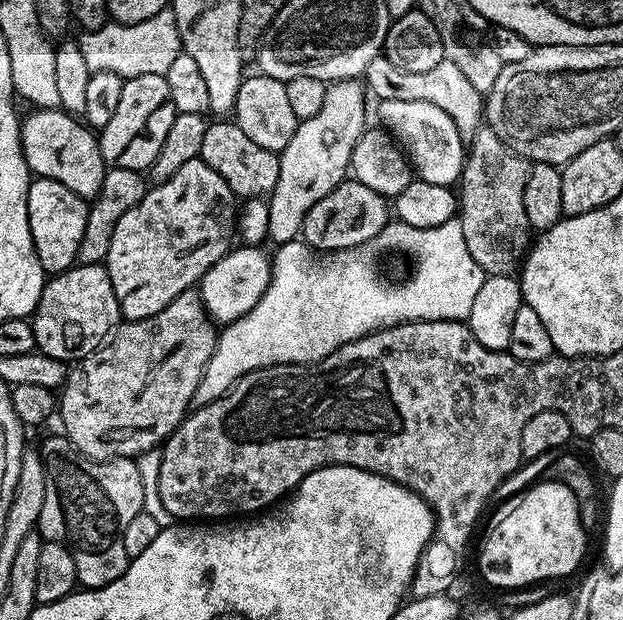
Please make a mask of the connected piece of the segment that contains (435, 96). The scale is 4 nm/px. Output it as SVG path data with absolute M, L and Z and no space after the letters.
M383 53L374 57L370 65L366 65L362 76L367 90L376 94L377 100L386 101L430 101L430 105L438 105L442 113L450 115L450 121L457 126L457 131L464 141L470 141L476 130L482 125L484 117L484 99L470 81L462 74L462 69L454 65L454 61L444 58L434 69L427 73L406 73L389 61Z

